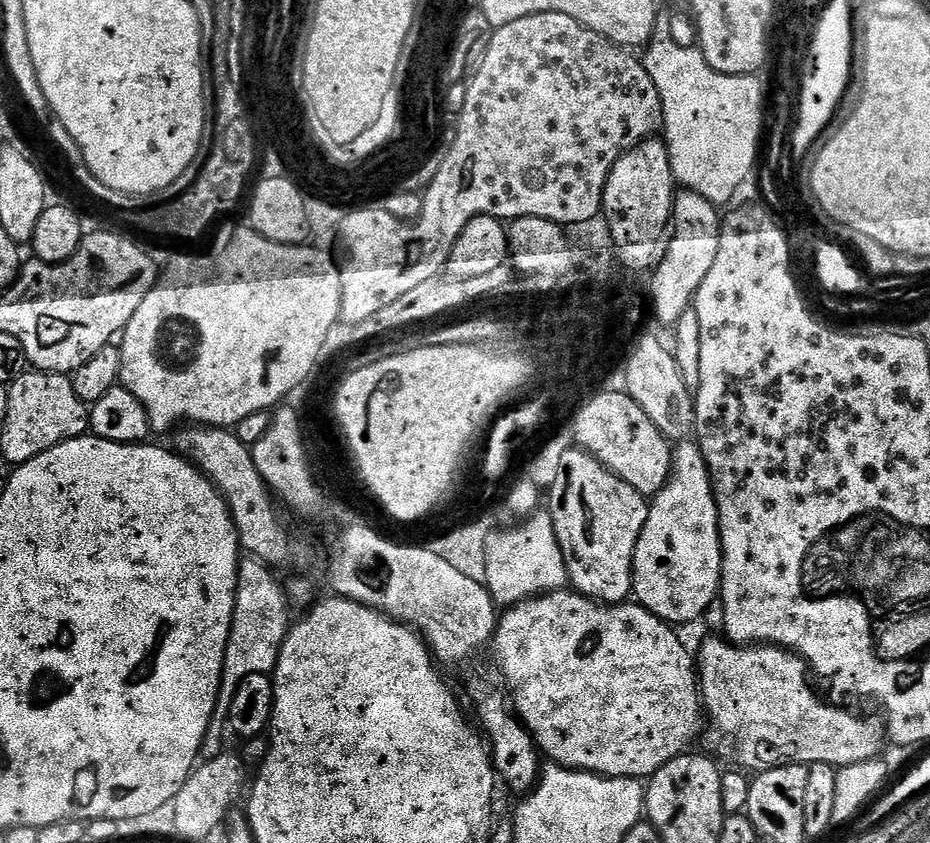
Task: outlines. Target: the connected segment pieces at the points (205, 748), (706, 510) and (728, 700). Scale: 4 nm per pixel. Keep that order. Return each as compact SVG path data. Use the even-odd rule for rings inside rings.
M244 558L240 561L238 586L236 587L236 605L230 626L230 638L226 642L226 658L220 679L220 693L212 721L208 727L206 738L200 747L203 761L217 756L221 751L224 732L228 728L230 702L234 702L234 694L238 694L238 686L242 686L242 678L250 678L250 674L263 672L275 673L280 651L288 637L290 619L288 620L288 600L284 597L284 588L276 581L271 567L263 560Z
M695 442L677 443L672 454L671 477L663 490L651 497L646 526L642 526L638 546L632 555L632 591L635 599L665 624L681 626L691 620L699 621L707 607L718 598L723 557L716 496L712 493L712 478L708 475L700 445Z
M724 638L719 639L706 641L700 648L700 656L698 652L700 698L707 724L702 740L708 743L709 753L715 754L721 761L729 760L732 763L729 765L752 774L787 764L828 764L839 770L854 762L875 760L883 753L880 751L886 745L885 725L879 719L863 720L847 707L837 706L827 699L819 700L812 693L810 669L795 652L778 648L775 644L741 646Z

